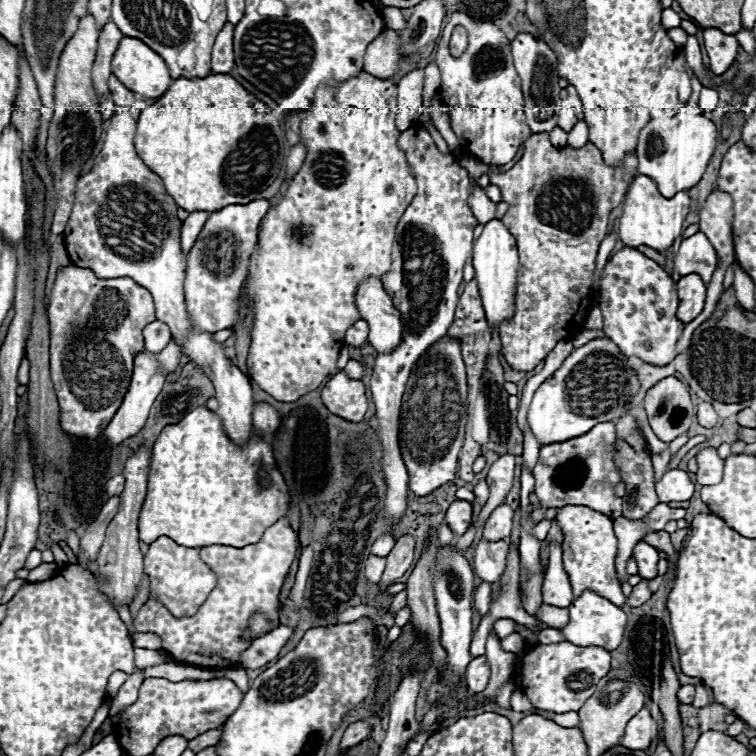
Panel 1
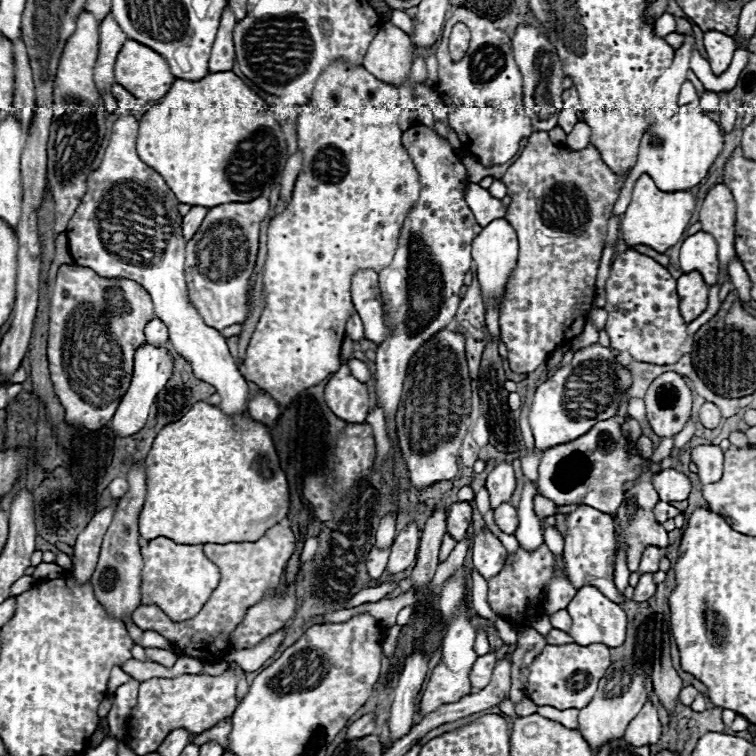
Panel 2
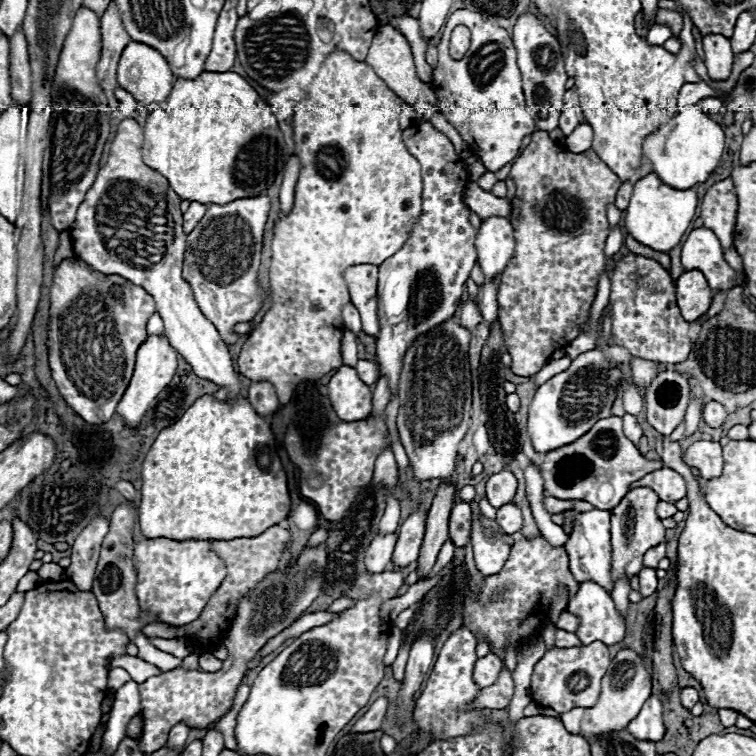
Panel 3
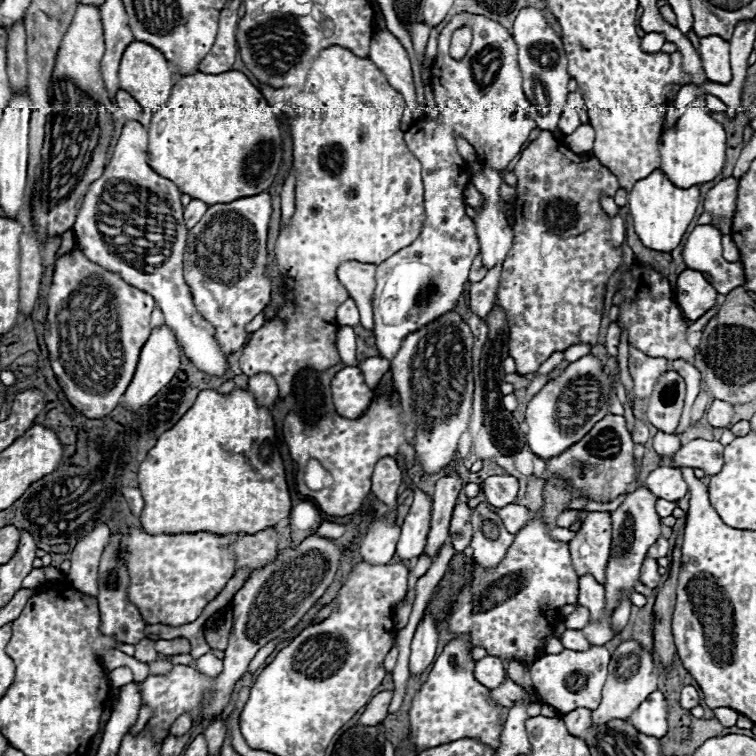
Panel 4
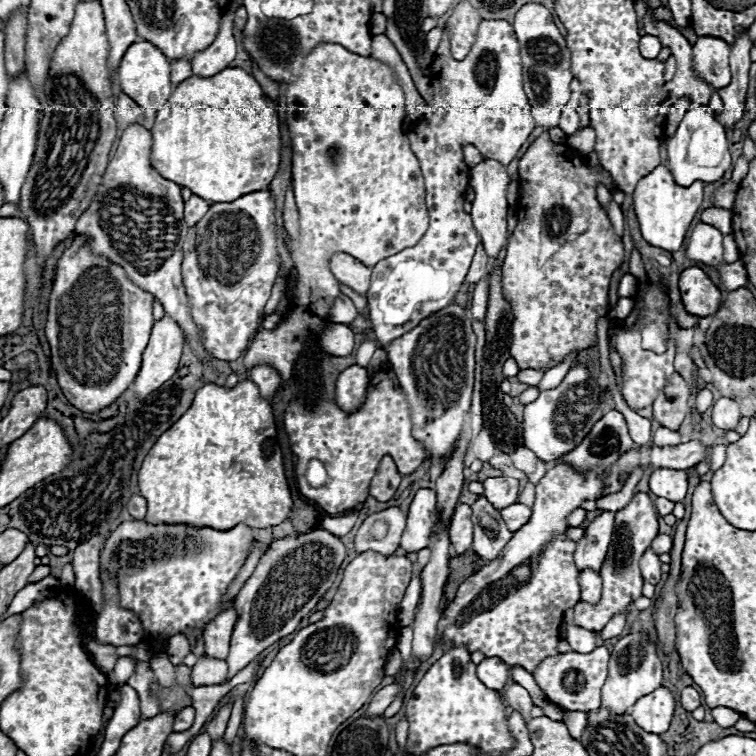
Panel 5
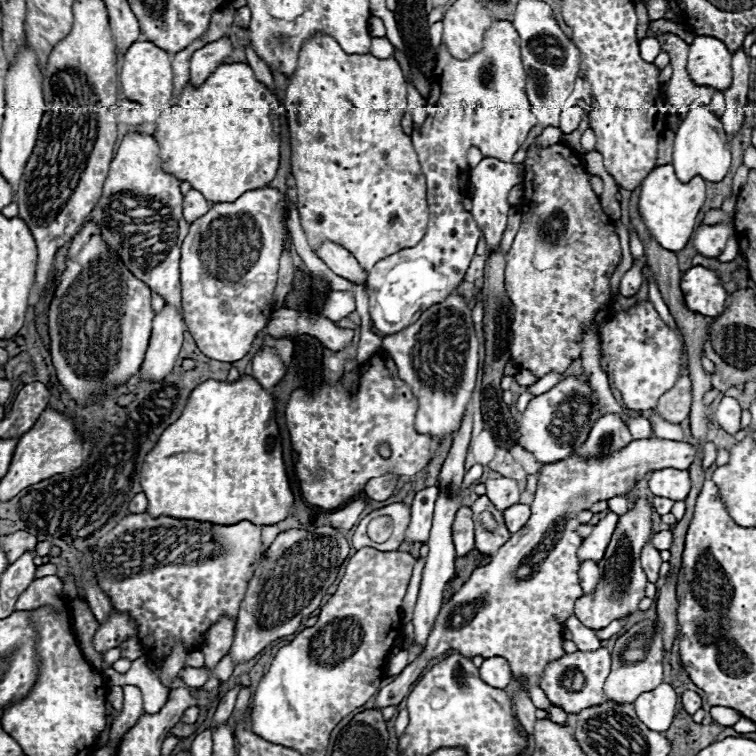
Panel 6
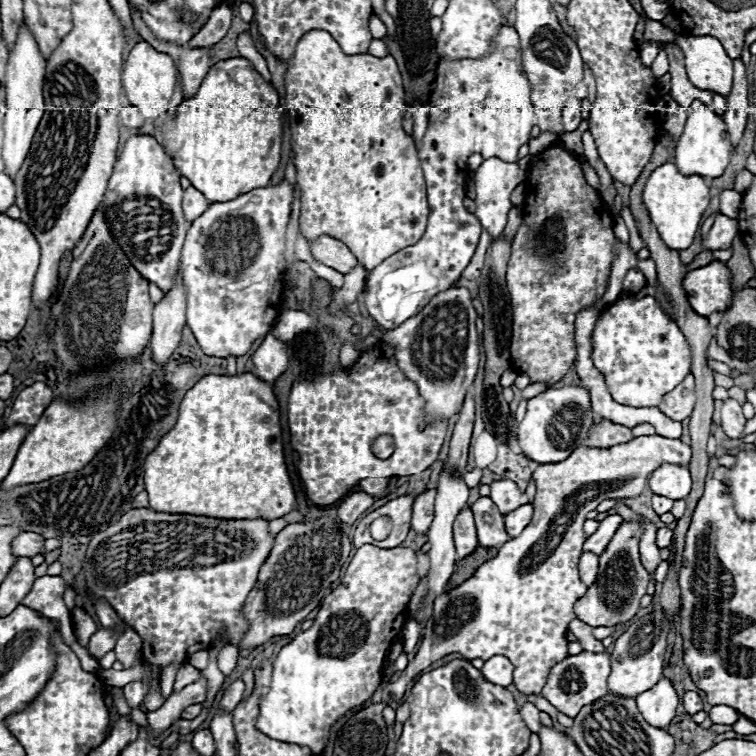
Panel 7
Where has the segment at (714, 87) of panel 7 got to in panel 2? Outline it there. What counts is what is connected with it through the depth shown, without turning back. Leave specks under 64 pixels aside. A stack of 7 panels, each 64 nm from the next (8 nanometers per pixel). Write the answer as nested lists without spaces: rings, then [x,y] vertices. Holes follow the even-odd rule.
[[[710,30],[710,32],[704,34],[704,48],[708,52],[708,62],[710,62],[712,72],[716,76],[720,76],[722,72],[726,72],[726,68],[732,62],[732,54],[736,50],[734,38],[726,36],[722,32]]]

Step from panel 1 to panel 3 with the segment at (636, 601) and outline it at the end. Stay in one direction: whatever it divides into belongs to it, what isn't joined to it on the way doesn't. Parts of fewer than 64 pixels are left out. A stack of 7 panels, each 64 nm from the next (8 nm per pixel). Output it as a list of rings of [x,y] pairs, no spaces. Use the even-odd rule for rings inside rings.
[[[642,568],[642,572],[638,574],[638,578],[640,578],[640,594],[644,598],[656,592],[658,578],[656,578],[656,570],[654,568]]]

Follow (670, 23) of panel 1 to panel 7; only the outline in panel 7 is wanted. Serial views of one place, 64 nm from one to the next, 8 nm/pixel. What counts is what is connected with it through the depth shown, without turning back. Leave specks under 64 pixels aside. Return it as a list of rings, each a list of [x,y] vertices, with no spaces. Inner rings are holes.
[[[644,42],[644,44],[640,46],[640,60],[642,60],[642,64],[644,64],[644,66],[652,66],[652,62],[654,62],[654,58],[656,58],[658,52],[660,52],[660,46],[658,46],[658,44],[648,44],[648,42]]]

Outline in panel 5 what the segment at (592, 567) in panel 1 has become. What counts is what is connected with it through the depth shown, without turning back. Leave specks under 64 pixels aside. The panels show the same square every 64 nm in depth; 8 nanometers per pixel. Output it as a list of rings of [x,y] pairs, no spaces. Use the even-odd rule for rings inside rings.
[[[604,512],[598,518],[594,518],[594,522],[586,528],[584,538],[578,540],[574,552],[574,560],[580,570],[584,568],[592,568],[596,572],[600,570],[606,558],[612,532],[614,532],[614,512]]]

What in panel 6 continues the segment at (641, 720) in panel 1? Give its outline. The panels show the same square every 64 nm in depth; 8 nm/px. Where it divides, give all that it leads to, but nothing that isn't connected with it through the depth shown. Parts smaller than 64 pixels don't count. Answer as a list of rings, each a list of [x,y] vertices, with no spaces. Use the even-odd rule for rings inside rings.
[[[662,682],[658,688],[654,688],[652,692],[644,692],[636,698],[634,708],[638,718],[656,732],[666,732],[668,726],[674,720],[676,714],[676,704],[678,704],[678,696],[674,692],[674,688],[666,682]]]

